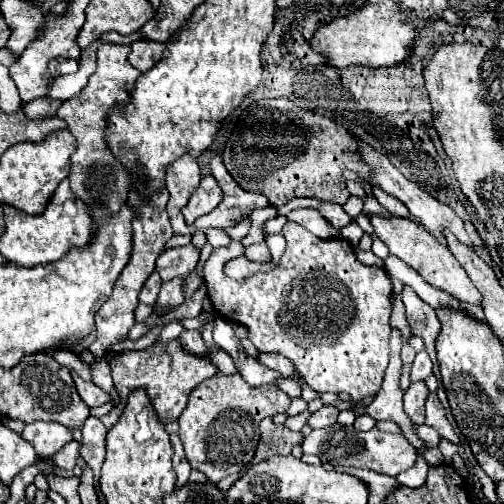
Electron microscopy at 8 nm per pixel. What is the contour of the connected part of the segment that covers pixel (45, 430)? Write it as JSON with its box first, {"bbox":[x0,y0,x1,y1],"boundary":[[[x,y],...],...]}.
{"bbox":[22,422,72,458],"boundary":[[[32,422],[22,430],[22,438],[28,440],[40,458],[50,458],[64,444],[72,442],[72,430],[58,422]]]}

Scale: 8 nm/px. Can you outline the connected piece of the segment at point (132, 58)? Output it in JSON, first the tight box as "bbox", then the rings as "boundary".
{"bbox":[128,40,164,72],"boundary":[[[136,40],[132,42],[132,52],[128,56],[128,62],[138,68],[140,72],[148,72],[160,58],[162,58],[162,50],[164,44],[154,42],[154,40]]]}

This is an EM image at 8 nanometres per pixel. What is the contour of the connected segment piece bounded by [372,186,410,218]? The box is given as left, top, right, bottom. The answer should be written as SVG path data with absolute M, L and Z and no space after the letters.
M374 186L372 188L374 190L374 196L376 196L376 200L392 214L392 216L400 216L400 218L410 218L410 212L408 212L408 208L398 200L398 198L394 198L394 196L390 196L388 192L384 192L382 188L378 188L378 186Z

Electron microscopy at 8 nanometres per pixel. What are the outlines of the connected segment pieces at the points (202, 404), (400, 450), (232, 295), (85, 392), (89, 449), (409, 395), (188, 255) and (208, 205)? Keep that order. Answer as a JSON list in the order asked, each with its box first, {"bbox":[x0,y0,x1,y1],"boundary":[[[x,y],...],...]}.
[{"bbox":[178,372,290,484],"boundary":[[[218,372],[218,376],[208,378],[198,388],[194,388],[188,398],[188,406],[178,418],[178,434],[182,438],[190,466],[204,472],[212,484],[228,474],[242,472],[256,452],[260,420],[272,418],[278,412],[286,412],[288,406],[290,398],[278,386],[248,386],[238,372],[232,376]]]},{"bbox":[302,424,418,476],"boundary":[[[334,424],[330,428],[312,430],[310,436],[304,438],[302,450],[306,454],[316,454],[322,460],[330,462],[332,466],[354,466],[354,468],[368,468],[386,476],[398,476],[404,470],[410,470],[416,464],[418,452],[408,440],[400,434],[382,432],[378,428],[372,428],[368,432],[360,432],[354,426],[340,426]]]},{"bbox":[204,222,392,402],"boundary":[[[286,222],[282,230],[286,250],[270,274],[252,274],[244,280],[234,280],[224,274],[224,264],[244,255],[245,247],[236,240],[228,246],[214,248],[204,264],[204,280],[208,298],[216,312],[234,324],[248,328],[248,340],[258,352],[284,354],[302,374],[312,390],[348,392],[354,402],[376,394],[384,370],[388,366],[392,282],[382,266],[364,266],[358,262],[350,242],[342,238],[322,240],[296,222]]]},{"bbox":[72,374,112,408],"boundary":[[[76,374],[76,376],[72,376],[72,378],[74,378],[74,382],[76,382],[76,388],[78,388],[80,398],[82,398],[90,408],[94,408],[94,406],[104,406],[104,404],[112,402],[110,394],[106,394],[102,388],[94,386],[92,382],[82,380],[78,374]]]},{"bbox":[80,416,108,474],"boundary":[[[88,416],[82,428],[82,440],[80,440],[80,458],[92,468],[94,474],[100,474],[100,466],[104,462],[106,454],[106,432],[108,428],[102,424],[100,418]]]},{"bbox":[404,382,430,424],"boundary":[[[412,382],[404,392],[404,410],[414,424],[424,424],[424,400],[428,394],[430,392],[424,382]]]},{"bbox":[156,244,200,281],"boundary":[[[194,244],[170,248],[160,254],[156,272],[160,274],[162,281],[169,281],[176,276],[186,276],[196,268],[198,258],[200,258],[200,250]]]},{"bbox":[182,174,222,226],"boundary":[[[212,174],[202,176],[200,186],[192,192],[192,198],[188,202],[188,206],[182,208],[182,214],[186,218],[186,224],[192,226],[192,222],[208,212],[212,212],[222,200],[222,190],[218,186],[218,182],[214,180]]]}]

